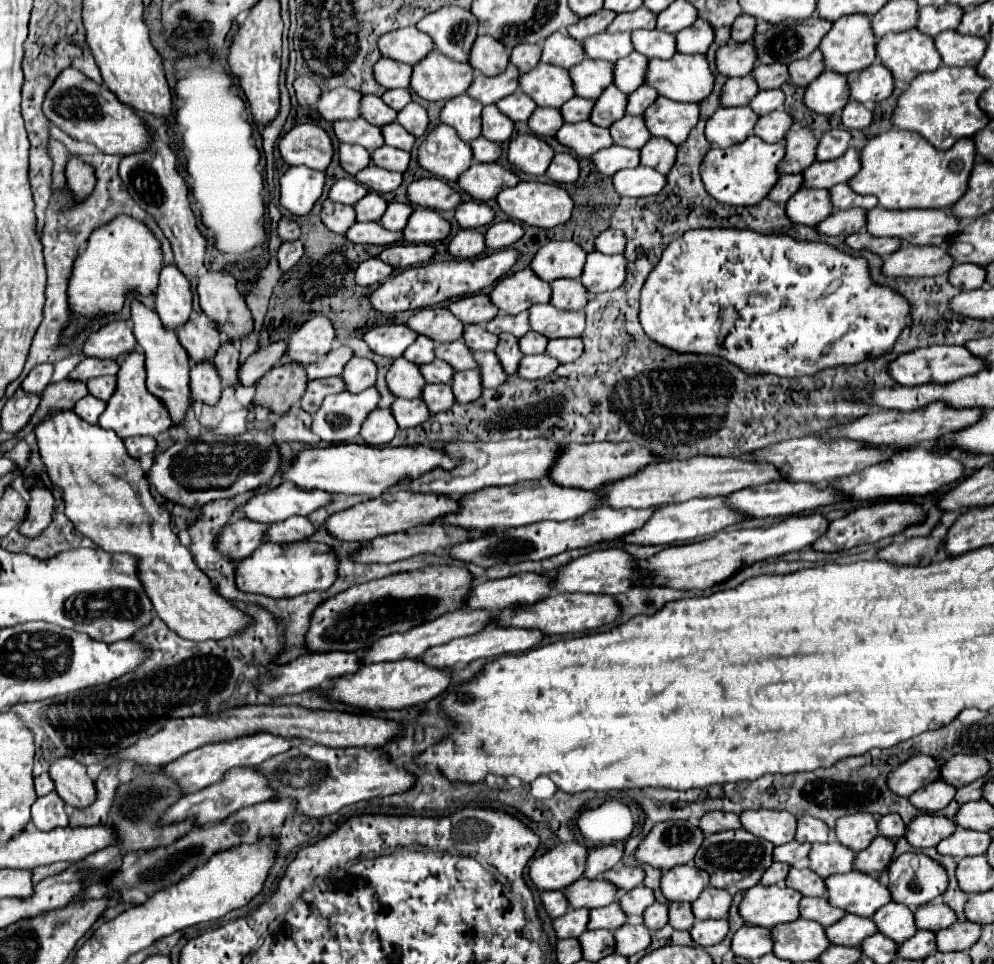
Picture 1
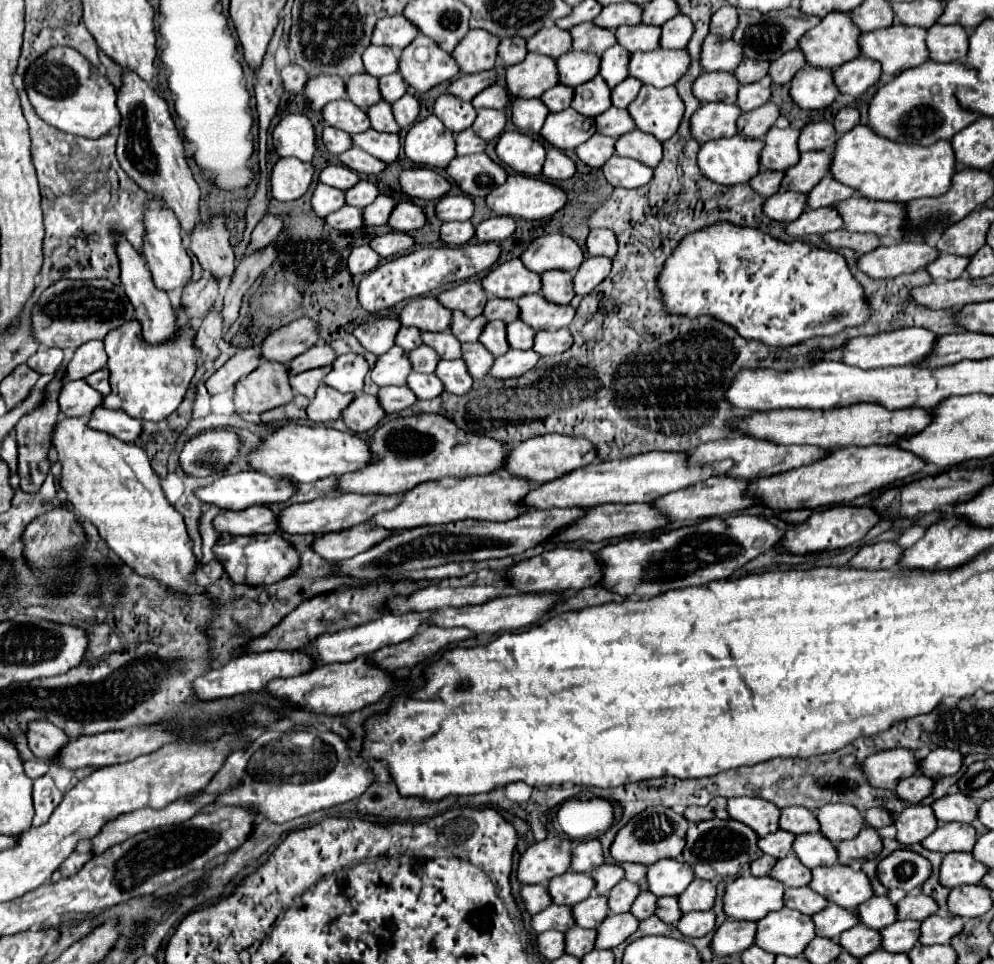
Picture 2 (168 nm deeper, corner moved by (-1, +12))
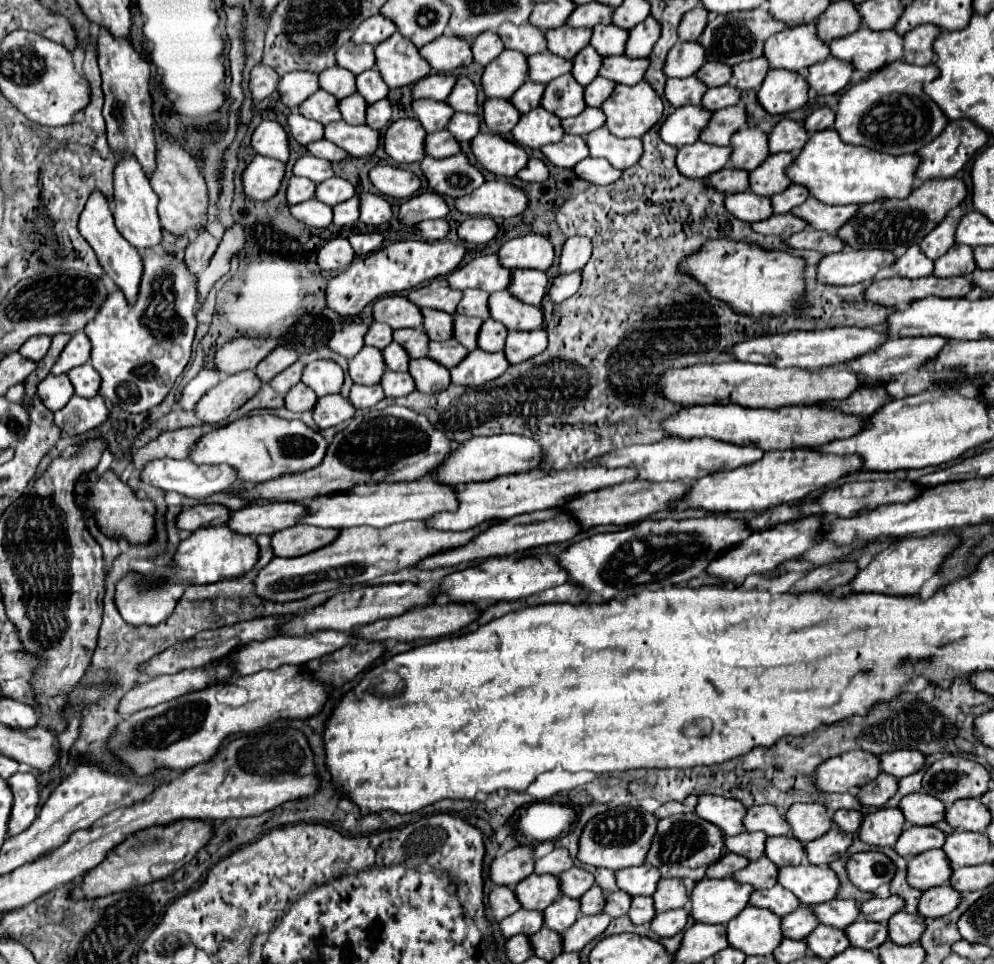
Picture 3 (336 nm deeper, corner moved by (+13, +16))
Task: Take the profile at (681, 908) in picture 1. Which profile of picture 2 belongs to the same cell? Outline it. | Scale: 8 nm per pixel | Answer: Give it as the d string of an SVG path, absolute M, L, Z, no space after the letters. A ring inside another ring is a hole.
M664 896L658 898L656 902L656 912L654 912L662 922L666 924L676 924L676 920L680 920L680 908L678 908L678 900L672 896Z

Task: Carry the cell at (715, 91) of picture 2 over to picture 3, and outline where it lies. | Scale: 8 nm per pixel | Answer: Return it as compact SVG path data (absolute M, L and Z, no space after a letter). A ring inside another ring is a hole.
M688 76L688 78L668 78L664 94L668 98L668 102L672 106L684 106L684 104L702 104L702 96L706 94L706 86L700 84L700 80L696 80L696 76Z

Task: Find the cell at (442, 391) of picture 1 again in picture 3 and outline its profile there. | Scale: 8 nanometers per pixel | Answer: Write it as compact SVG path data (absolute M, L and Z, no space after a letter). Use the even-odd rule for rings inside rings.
M386 370L380 380L380 386L382 386L386 398L400 398L400 396L408 396L414 392L414 380L408 372Z

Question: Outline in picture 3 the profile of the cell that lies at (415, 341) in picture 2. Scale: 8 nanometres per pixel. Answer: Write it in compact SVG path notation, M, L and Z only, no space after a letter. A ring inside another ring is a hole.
M374 322L370 324L370 332L366 334L366 344L376 346L376 348L386 348L392 342L392 328L388 324Z

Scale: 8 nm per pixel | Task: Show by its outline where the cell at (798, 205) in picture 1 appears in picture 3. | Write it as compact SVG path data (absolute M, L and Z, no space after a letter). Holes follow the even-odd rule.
M740 192L740 194L730 194L726 196L726 208L730 214L734 214L740 220L746 222L760 222L766 220L774 214L770 198L758 196L754 192Z

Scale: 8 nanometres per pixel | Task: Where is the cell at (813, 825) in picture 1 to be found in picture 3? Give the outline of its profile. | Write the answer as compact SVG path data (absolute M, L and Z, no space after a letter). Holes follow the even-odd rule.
M752 806L744 818L744 828L748 832L766 832L768 836L784 836L790 832L790 824L786 824L786 818L782 812L766 806Z

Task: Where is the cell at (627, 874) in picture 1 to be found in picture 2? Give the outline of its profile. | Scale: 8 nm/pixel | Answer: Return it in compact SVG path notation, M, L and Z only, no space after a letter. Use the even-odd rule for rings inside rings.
M602 864L602 866L596 866L596 868L592 868L590 876L596 882L594 892L598 896L606 896L614 888L614 884L624 878L618 864Z

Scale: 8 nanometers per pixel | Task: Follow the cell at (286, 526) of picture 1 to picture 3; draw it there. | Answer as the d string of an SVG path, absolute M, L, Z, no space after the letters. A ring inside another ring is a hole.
M194 504L188 510L180 512L178 528L182 532L194 532L204 526L222 526L230 520L230 510L222 504Z

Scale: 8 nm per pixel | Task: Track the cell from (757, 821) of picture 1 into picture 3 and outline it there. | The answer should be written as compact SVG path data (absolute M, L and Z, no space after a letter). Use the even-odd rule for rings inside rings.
M704 794L698 798L696 814L702 820L718 824L718 828L726 836L738 836L740 832L744 832L742 820L746 816L746 806L740 800L722 798L716 794Z

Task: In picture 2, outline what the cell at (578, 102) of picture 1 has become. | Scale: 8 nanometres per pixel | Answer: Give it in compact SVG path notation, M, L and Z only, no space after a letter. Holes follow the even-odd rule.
M558 84L558 86L550 88L550 90L546 90L540 96L540 100L546 104L546 108L550 112L560 112L560 110L568 108L570 102L572 102L572 88L564 86L564 84Z

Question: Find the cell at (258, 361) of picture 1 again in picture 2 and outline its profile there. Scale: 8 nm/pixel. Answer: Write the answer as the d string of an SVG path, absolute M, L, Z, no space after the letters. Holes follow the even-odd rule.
M244 348L238 350L220 370L216 370L208 380L206 380L206 388L212 396L222 394L226 390L232 390L236 386L236 382L250 374L256 366L260 364L260 352L258 348Z

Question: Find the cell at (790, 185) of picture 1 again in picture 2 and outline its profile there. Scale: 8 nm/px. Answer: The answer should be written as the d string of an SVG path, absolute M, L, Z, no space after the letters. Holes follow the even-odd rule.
M760 170L756 176L752 176L752 178L748 180L748 184L750 184L762 198L768 198L768 196L776 194L776 190L780 190L780 180L782 180L782 172Z

